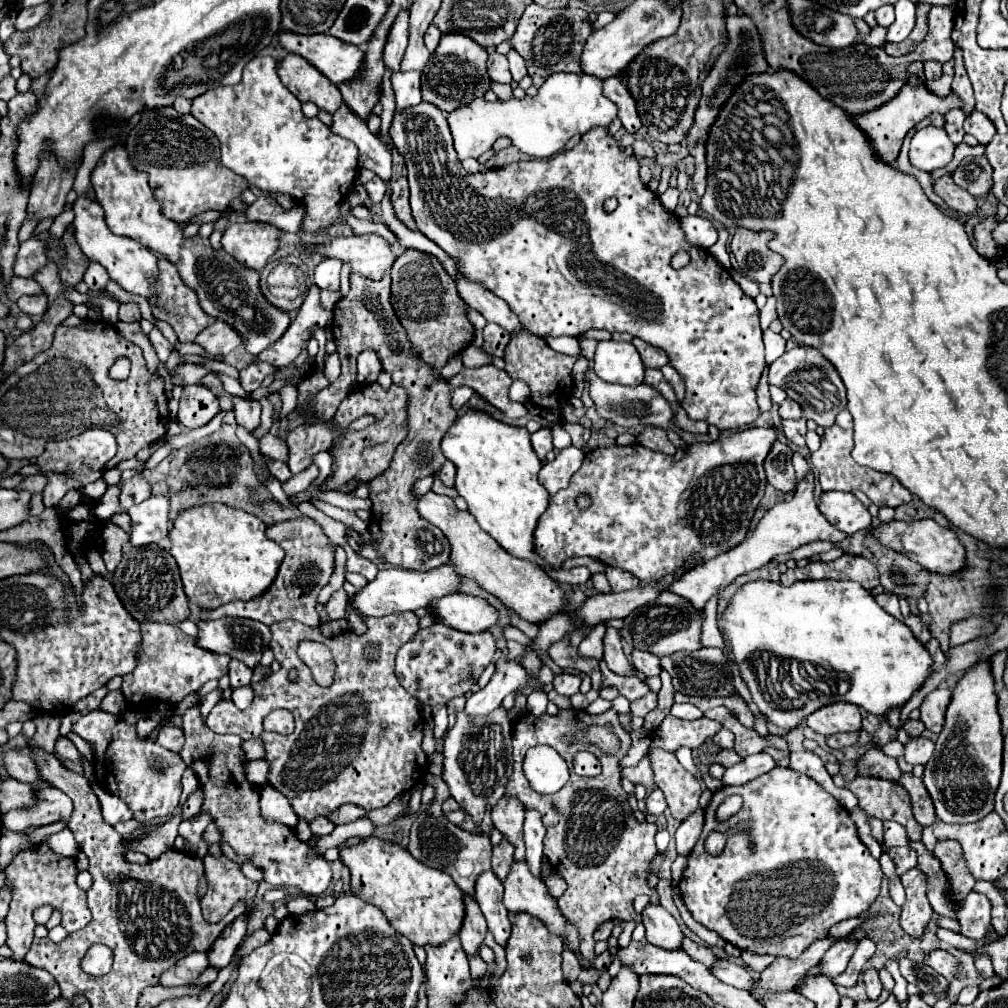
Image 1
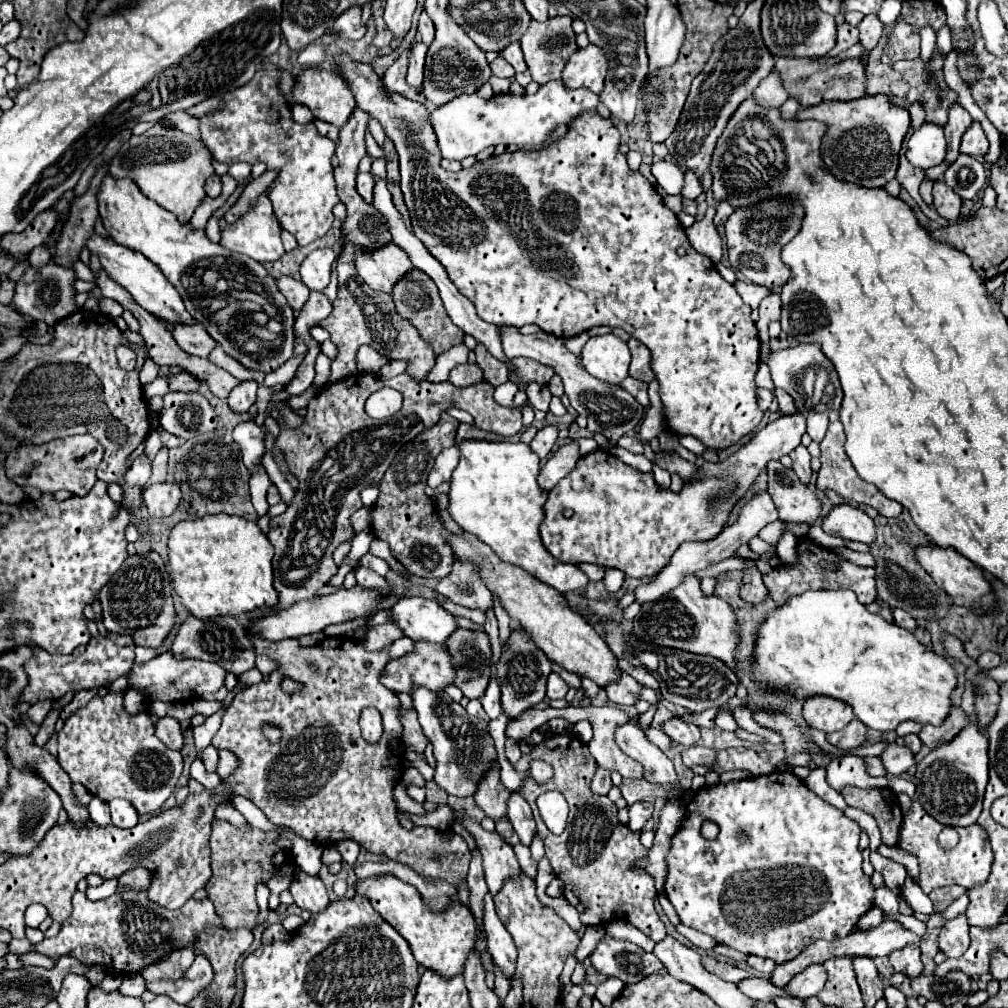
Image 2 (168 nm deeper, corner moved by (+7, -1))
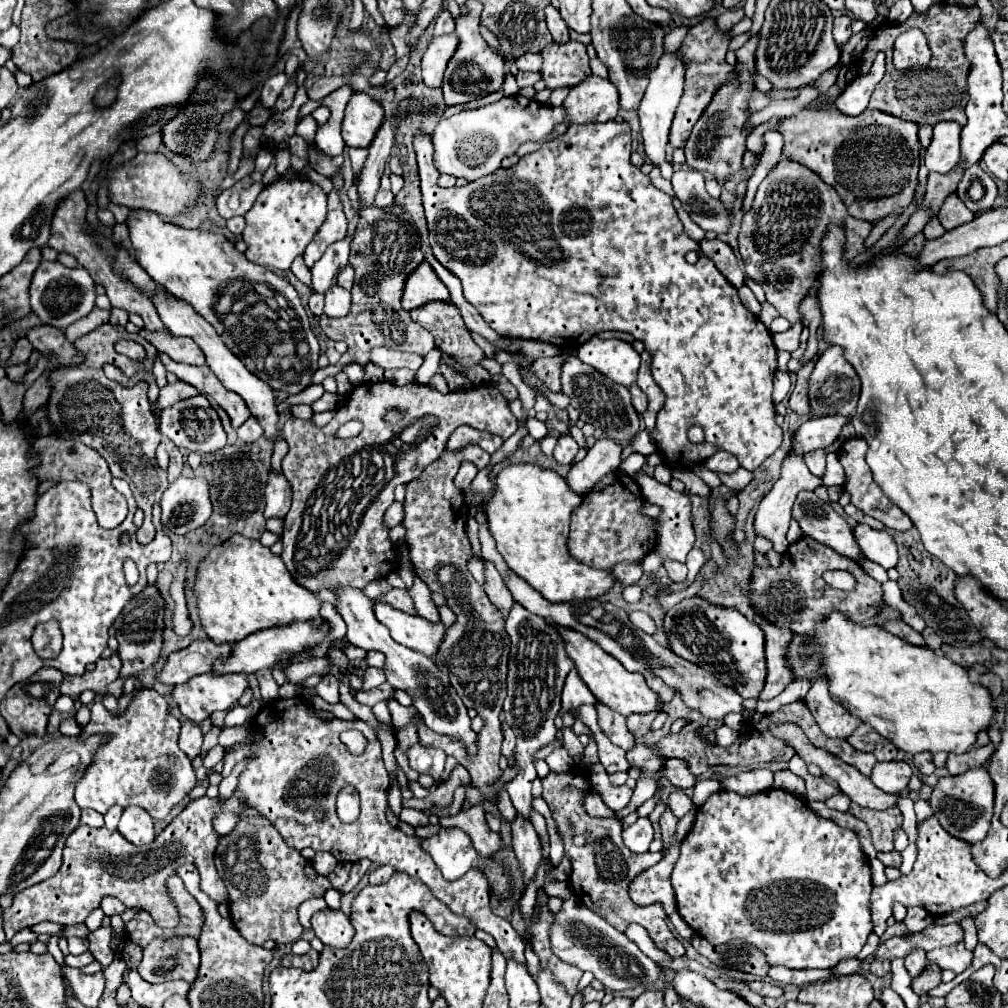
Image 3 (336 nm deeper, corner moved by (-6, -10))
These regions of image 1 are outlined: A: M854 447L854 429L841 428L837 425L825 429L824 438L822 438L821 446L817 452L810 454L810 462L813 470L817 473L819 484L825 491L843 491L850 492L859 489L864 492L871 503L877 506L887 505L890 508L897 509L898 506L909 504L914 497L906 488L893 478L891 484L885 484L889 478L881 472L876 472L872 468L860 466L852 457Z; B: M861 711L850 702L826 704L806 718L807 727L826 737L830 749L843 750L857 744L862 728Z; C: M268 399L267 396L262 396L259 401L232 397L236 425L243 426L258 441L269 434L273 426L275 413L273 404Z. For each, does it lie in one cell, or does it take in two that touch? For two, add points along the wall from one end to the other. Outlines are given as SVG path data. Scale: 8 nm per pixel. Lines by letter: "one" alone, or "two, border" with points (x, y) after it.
A: one
B: two, border (858, 731), (833, 733), (826, 737)
C: two, border (259, 401), (258, 403), (261, 408), (259, 424), (252, 433)

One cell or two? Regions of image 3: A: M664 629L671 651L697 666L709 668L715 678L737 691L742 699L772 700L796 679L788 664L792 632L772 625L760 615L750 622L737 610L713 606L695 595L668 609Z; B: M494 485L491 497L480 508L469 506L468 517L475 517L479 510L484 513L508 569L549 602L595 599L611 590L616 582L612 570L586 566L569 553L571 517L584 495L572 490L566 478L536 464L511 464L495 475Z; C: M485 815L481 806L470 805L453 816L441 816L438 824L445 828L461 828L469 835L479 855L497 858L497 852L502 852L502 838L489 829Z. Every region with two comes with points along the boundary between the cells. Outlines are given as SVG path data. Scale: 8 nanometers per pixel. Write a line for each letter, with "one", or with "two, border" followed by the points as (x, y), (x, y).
A: two, border (756, 621), (764, 634), (766, 666), (765, 682), (758, 696), (759, 698)
B: one
C: one

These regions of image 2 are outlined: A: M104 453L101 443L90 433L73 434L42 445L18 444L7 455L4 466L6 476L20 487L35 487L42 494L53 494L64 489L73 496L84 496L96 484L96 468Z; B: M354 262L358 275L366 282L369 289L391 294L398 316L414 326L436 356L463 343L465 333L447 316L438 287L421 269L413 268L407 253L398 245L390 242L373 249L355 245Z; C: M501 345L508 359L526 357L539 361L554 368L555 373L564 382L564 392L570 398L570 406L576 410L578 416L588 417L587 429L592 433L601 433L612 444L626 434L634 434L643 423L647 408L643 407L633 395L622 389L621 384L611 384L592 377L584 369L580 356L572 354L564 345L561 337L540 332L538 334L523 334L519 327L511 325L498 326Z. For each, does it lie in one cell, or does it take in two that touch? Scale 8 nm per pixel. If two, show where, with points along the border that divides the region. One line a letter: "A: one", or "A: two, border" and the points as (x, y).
A: one
B: two, border (412, 268), (393, 285), (390, 290), (391, 293)
C: one

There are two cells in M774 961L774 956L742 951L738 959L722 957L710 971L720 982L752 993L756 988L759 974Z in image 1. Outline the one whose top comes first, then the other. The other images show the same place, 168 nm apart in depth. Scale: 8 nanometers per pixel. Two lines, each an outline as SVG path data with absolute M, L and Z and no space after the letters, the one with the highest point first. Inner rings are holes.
M742 951L739 958L748 966L748 969L753 974L763 973L763 970L767 969L767 966L770 966L775 961L774 956L757 954L750 951Z
M722 957L710 971L720 982L749 993L756 988L759 977L759 974L753 974L740 958L734 957Z

